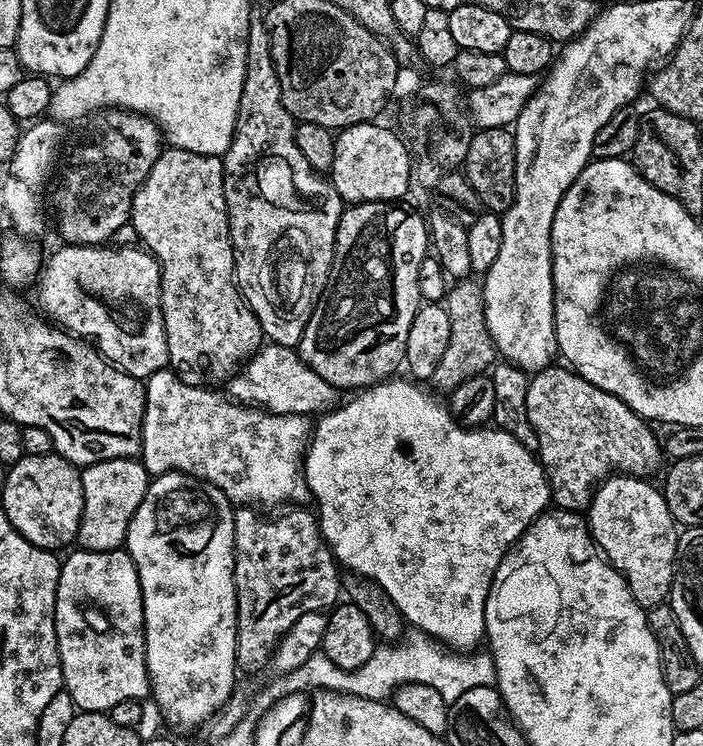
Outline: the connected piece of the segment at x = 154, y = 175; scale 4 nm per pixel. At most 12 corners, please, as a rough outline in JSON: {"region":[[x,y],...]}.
{"region":[[165,147],[130,228],[171,371],[227,381],[265,334],[236,285],[223,159]]}

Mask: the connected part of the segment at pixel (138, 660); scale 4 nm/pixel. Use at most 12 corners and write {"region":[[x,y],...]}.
{"region":[[123,547],[69,551],[56,595],[82,712],[149,695],[144,603]]}

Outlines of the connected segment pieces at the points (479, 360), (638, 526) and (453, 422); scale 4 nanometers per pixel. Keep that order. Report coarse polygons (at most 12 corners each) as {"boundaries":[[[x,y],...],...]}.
{"boundaries":[[[479,279],[442,303],[450,343],[431,383],[451,394],[497,363]],[[609,475],[586,519],[646,610],[665,603],[678,525],[663,491]],[[389,378],[315,421],[337,565],[449,649],[549,507],[537,453]]]}

